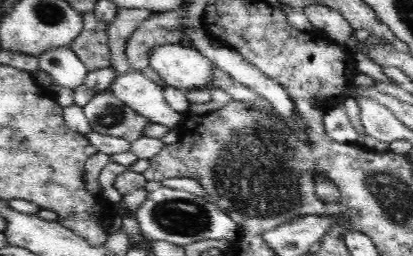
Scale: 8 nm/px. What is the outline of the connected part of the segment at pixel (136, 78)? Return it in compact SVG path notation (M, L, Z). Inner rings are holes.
M131 69L117 76L114 85L108 86L105 91L109 91L116 99L151 122L173 129L179 128L181 124L182 115L166 102L162 94L163 87L152 82L141 71Z

